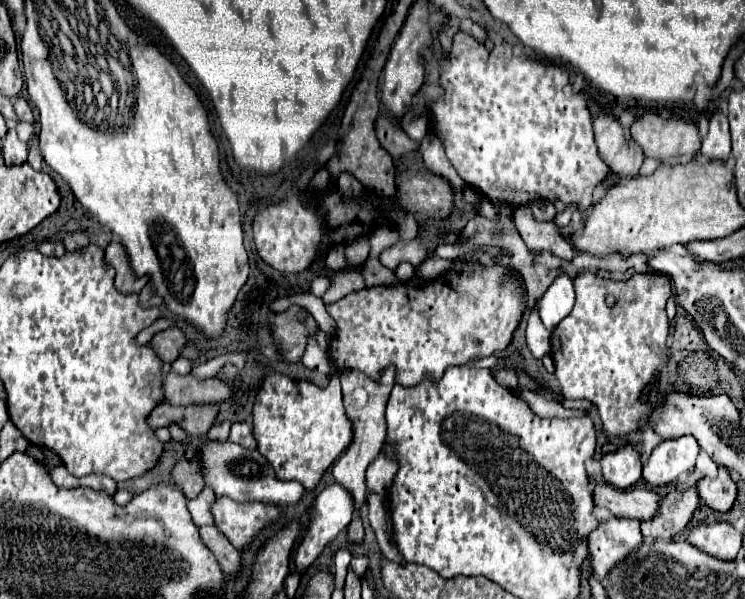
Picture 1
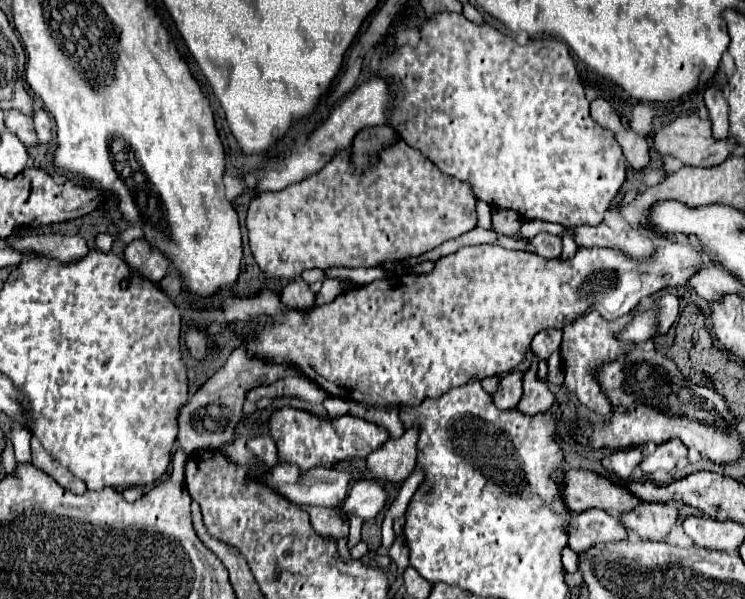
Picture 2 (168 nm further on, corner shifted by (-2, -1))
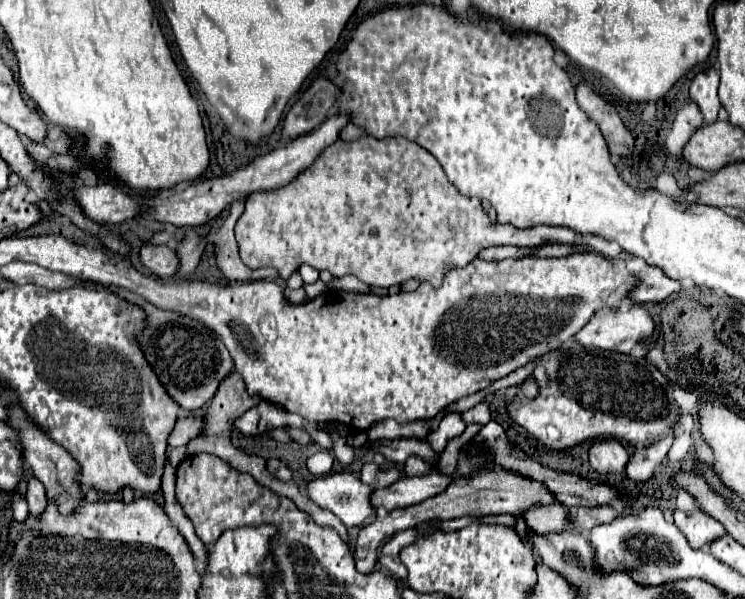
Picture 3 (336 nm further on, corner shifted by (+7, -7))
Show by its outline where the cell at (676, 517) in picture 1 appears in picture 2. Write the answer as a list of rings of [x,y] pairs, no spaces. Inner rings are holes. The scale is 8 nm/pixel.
[[[642,503],[632,511],[620,513],[618,521],[636,531],[646,541],[662,541],[678,517],[676,503]]]

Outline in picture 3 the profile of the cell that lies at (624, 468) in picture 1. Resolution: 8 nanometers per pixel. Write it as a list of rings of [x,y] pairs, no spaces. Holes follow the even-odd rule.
[[[605,439],[605,441],[595,441],[591,451],[589,451],[589,461],[591,467],[597,473],[623,473],[627,463],[629,463],[629,453],[627,449],[617,441],[617,439]]]

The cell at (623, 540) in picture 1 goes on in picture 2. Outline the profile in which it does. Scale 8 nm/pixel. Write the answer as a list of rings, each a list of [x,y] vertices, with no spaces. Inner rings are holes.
[[[588,509],[584,513],[572,515],[566,523],[566,533],[568,545],[576,553],[586,551],[594,543],[622,541],[628,537],[622,523],[602,509]]]

